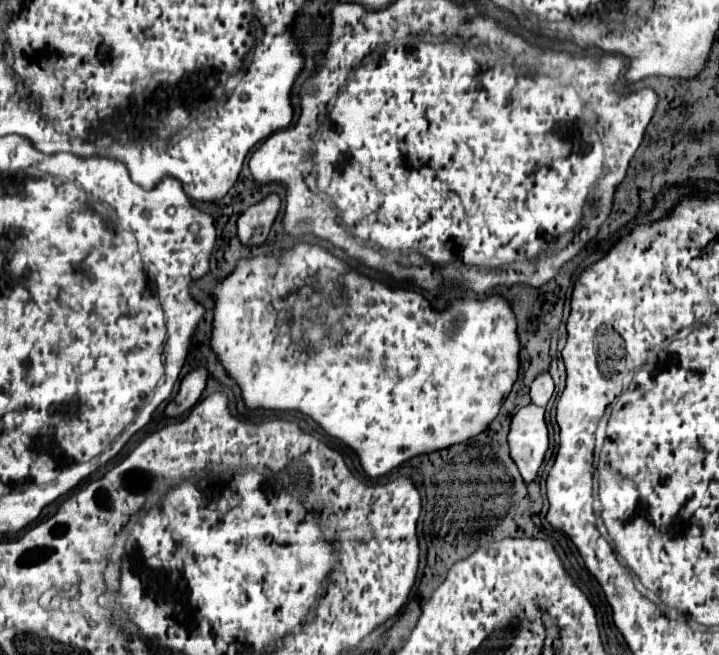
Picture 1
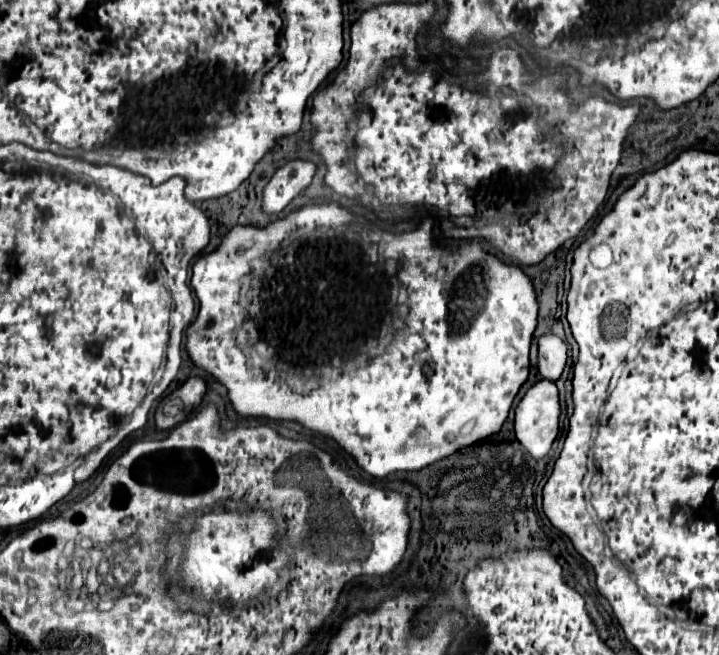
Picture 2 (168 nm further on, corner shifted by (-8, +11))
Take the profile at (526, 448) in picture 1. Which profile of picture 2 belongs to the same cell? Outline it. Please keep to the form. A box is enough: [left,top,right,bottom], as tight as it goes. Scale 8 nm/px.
[514,380,560,458]

